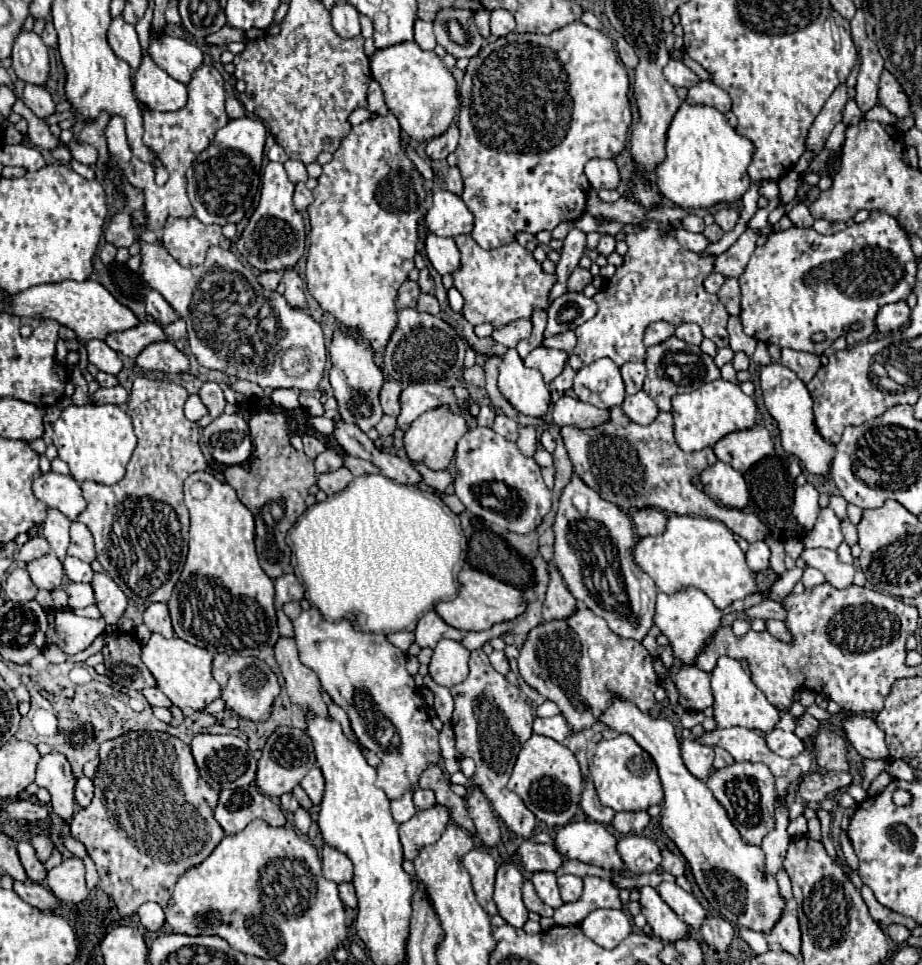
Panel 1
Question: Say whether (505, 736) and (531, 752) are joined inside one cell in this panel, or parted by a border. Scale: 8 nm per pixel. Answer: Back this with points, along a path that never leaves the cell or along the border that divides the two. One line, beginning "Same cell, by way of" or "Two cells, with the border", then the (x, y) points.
Two cells, with the border (533, 733), (522, 744), (514, 768), (512, 768), (507, 787), (522, 798), (524, 804), (534, 813), (537, 821)

